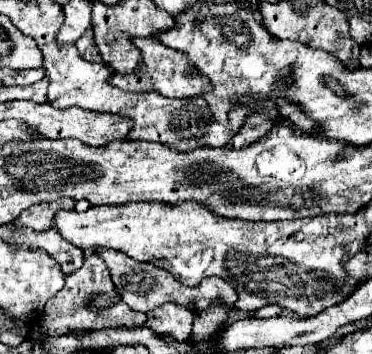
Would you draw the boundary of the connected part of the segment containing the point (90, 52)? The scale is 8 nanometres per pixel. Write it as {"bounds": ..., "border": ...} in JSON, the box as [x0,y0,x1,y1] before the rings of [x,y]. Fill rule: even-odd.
{"bounds":[75,29,104,63],"border":[[[89,29],[83,37],[79,37],[79,41],[75,43],[81,57],[85,60],[95,63],[104,63],[101,54],[95,45],[95,39],[93,39],[93,29]]]}

